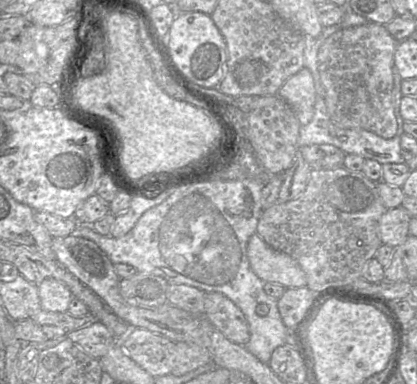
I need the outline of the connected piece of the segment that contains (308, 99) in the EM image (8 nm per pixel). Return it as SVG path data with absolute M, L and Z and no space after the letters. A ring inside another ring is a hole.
M305 67L288 78L277 93L291 106L301 125L313 118L316 94L312 73Z

